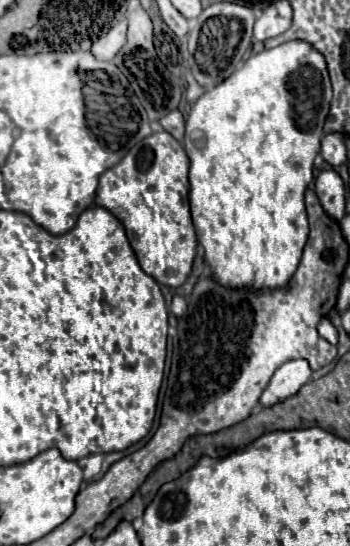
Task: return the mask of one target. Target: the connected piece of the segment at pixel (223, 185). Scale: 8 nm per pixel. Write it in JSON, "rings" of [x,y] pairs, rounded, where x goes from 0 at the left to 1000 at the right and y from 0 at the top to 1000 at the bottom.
{"rings":[[[823,75],[783,90],[754,90],[737,101],[720,101],[680,130],[669,130],[646,148],[589,167],[554,192],[531,222],[531,251],[526,251],[526,273],[543,288],[543,390],[549,390],[549,412],[566,434],[566,445],[583,452],[583,478],[600,489],[600,507],[651,529],[720,529],[720,533],[754,533],[754,529],[811,529],[834,504],[846,500],[869,449],[880,441],[880,401],[869,383],[869,350],[880,332],[891,332],[891,310],[897,310],[897,288],[914,277],[914,255],[920,255],[920,229],[943,196],[949,159],[931,130],[926,104],[891,90],[891,82],[874,82],[869,75]]]}

